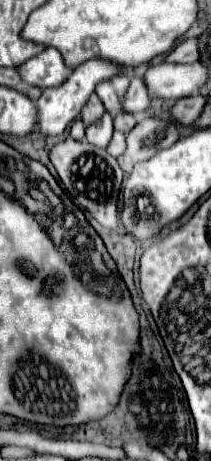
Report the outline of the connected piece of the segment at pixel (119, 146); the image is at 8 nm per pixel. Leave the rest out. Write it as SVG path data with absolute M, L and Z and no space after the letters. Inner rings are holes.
M115 132L111 144L107 146L107 152L109 152L111 156L115 156L115 158L121 156L121 154L125 152L125 138L127 138L127 136L125 136L123 132Z

